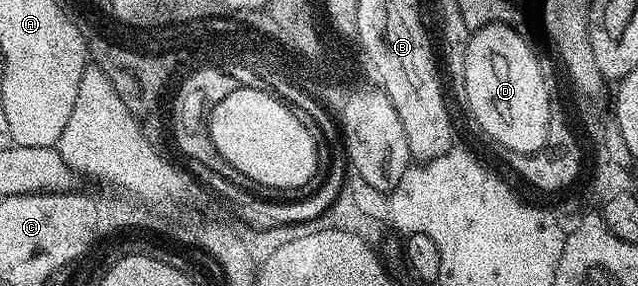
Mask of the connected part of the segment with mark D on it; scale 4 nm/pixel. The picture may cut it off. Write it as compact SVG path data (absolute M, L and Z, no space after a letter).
M490 22L468 37L461 65L464 76L461 98L467 102L476 124L484 130L482 133L513 152L525 154L535 153L545 144L553 99L543 66L531 51L531 44L514 26Z

